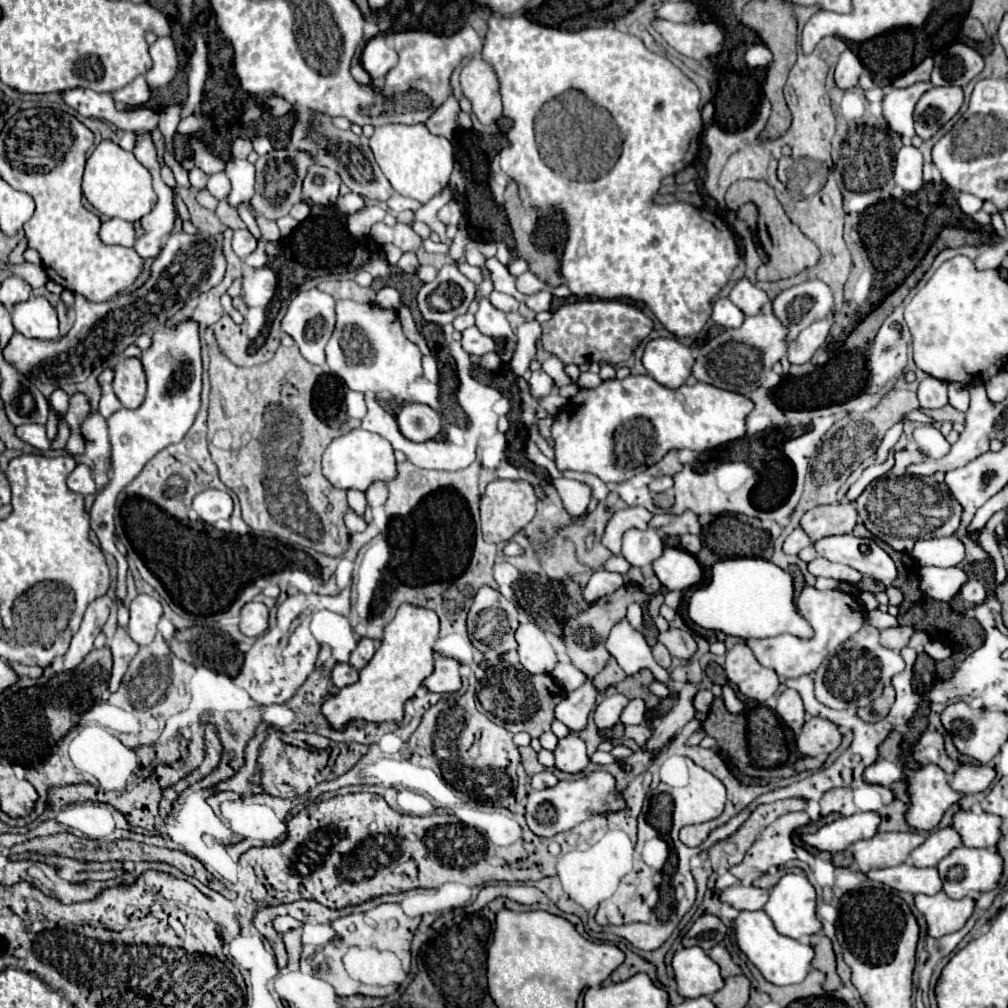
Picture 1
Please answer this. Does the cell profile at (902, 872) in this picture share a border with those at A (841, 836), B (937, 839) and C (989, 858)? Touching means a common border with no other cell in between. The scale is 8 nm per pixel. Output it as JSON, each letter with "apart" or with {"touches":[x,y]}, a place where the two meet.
{"A":"apart","B":{"touches":[920,867]},"C":{"touches":[940,878]}}

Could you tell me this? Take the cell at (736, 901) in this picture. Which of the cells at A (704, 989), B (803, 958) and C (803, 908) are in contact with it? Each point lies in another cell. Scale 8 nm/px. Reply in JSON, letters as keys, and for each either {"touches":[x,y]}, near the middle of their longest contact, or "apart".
{"A":"apart","B":{"touches":[751,910]},"C":{"touches":[767,900]}}

